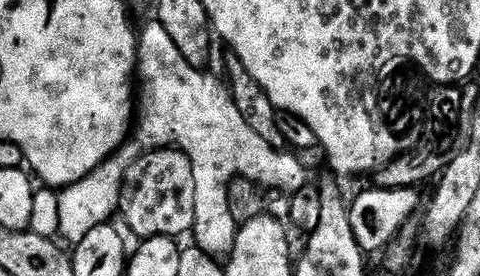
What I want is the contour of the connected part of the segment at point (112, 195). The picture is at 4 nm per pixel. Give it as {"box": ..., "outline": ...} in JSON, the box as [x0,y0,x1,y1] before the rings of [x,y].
{"box":[56,20,308,260],"outline":[[[152,20],[152,23],[143,31],[142,29],[138,34],[138,117],[134,122],[134,129],[131,131],[130,137],[125,141],[124,145],[112,155],[111,158],[107,158],[103,164],[98,168],[94,168],[94,172],[90,172],[82,180],[78,180],[74,184],[63,187],[59,191],[60,199],[56,202],[56,214],[60,217],[60,234],[65,238],[69,244],[75,244],[86,240],[86,236],[89,232],[94,232],[94,228],[111,223],[114,215],[119,211],[120,198],[124,195],[124,177],[126,172],[133,164],[136,163],[136,159],[141,154],[148,154],[151,150],[167,150],[169,148],[175,148],[185,154],[190,160],[190,164],[194,168],[194,184],[196,185],[196,200],[198,203],[198,213],[196,215],[196,225],[194,227],[195,245],[199,246],[202,252],[206,252],[209,256],[217,260],[224,260],[231,255],[234,244],[236,243],[236,231],[238,225],[236,224],[234,217],[230,214],[230,203],[227,199],[228,188],[238,177],[249,178],[252,182],[255,182],[261,188],[267,188],[267,186],[273,186],[276,190],[296,190],[292,192],[300,192],[304,185],[308,182],[308,174],[304,171],[304,166],[299,162],[297,155],[292,152],[288,154],[280,154],[281,152],[277,147],[266,144],[266,140],[262,140],[262,136],[258,136],[258,132],[254,132],[254,128],[250,128],[250,124],[246,124],[246,120],[242,116],[242,112],[238,112],[238,104],[234,104],[232,99],[232,92],[228,89],[227,85],[223,81],[220,82],[212,74],[207,74],[207,69],[192,66],[182,56],[182,52],[178,52],[178,44],[174,44],[174,40],[170,40],[170,35],[167,34],[166,28],[162,28],[162,24],[158,20]]]}

